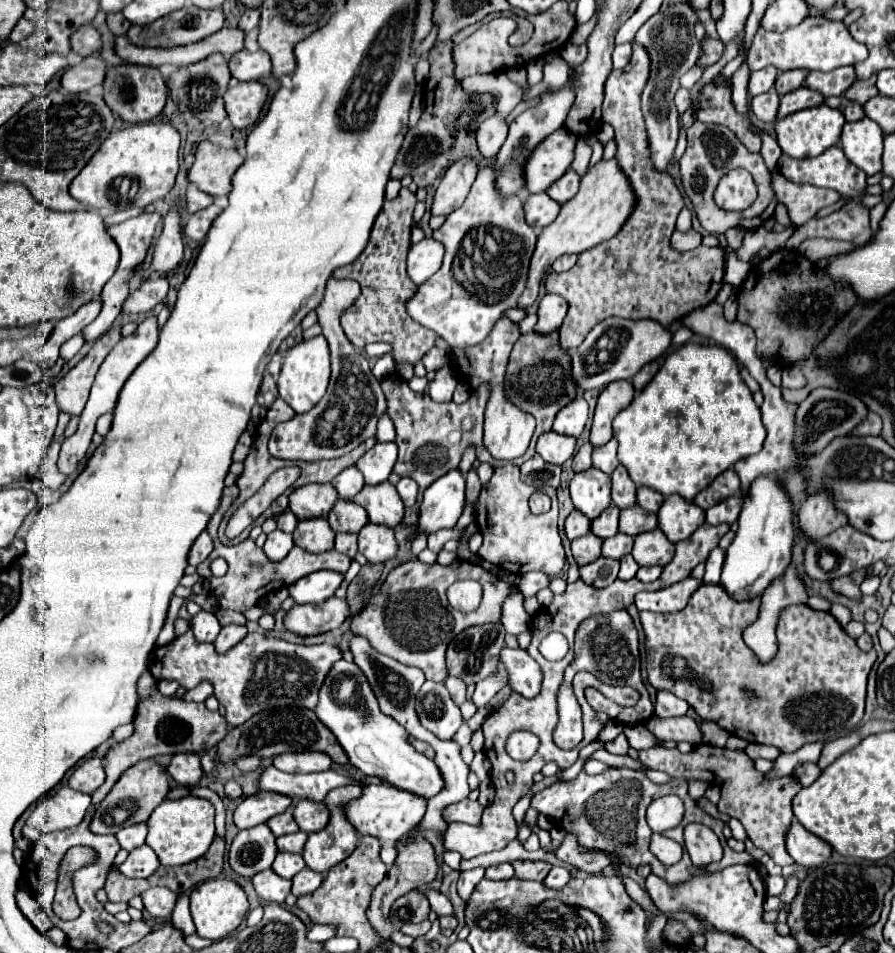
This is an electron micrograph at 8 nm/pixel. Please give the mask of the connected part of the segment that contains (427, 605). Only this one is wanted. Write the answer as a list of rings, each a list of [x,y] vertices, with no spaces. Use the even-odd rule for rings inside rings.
[[[410,560],[392,570],[386,584],[382,584],[380,592],[366,600],[366,606],[360,610],[360,614],[352,618],[350,630],[356,636],[368,638],[372,648],[376,648],[380,654],[390,656],[402,664],[420,668],[428,680],[444,682],[444,678],[448,676],[444,666],[444,652],[448,642],[470,626],[498,622],[504,598],[508,598],[508,594],[510,594],[508,584],[502,578],[486,572],[476,564],[458,562],[454,566],[444,568],[438,564],[424,566],[420,560]],[[466,578],[478,580],[484,588],[484,600],[480,602],[478,610],[470,614],[454,610],[446,600],[446,588],[456,580]],[[392,594],[394,594],[394,606],[392,606]]]

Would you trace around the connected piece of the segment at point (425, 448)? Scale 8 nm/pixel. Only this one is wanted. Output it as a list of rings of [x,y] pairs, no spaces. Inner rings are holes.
[[[396,374],[382,380],[382,390],[388,398],[388,414],[396,426],[398,460],[394,472],[398,476],[410,476],[418,482],[420,490],[426,490],[442,474],[458,468],[458,462],[462,460],[468,446],[476,448],[476,458],[480,462],[488,462],[493,467],[501,466],[501,460],[493,459],[482,444],[482,418],[490,396],[486,384],[472,390],[472,396],[464,404],[434,402],[428,394],[410,390],[408,380]]]

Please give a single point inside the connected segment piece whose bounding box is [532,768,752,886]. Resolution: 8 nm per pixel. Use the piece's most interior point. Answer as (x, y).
(606, 811)

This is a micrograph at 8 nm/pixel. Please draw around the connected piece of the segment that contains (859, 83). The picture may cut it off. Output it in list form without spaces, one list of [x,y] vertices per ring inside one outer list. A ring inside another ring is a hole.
[[[876,76],[868,78],[868,80],[856,80],[848,90],[846,90],[846,98],[858,102],[858,104],[866,104],[870,98],[878,96],[878,88],[876,88]]]

